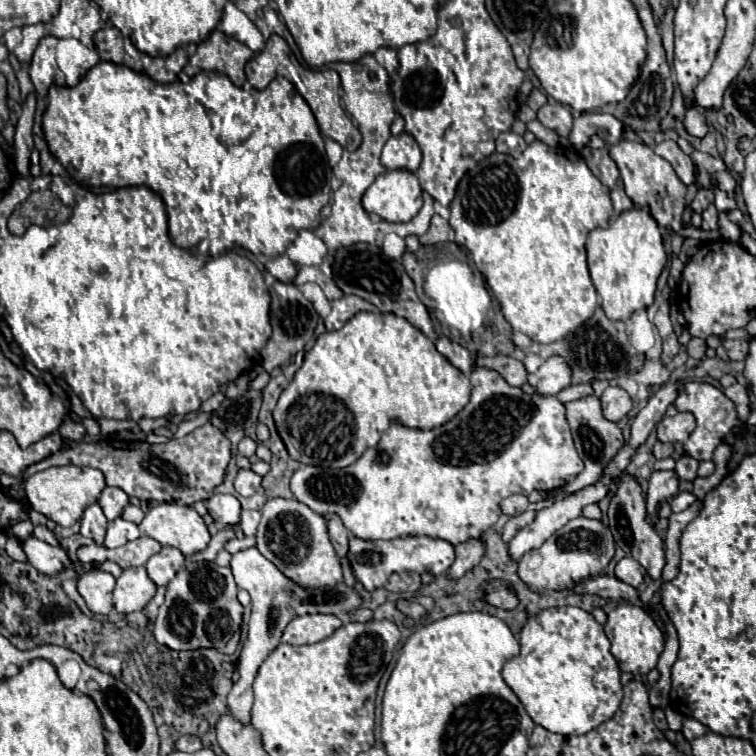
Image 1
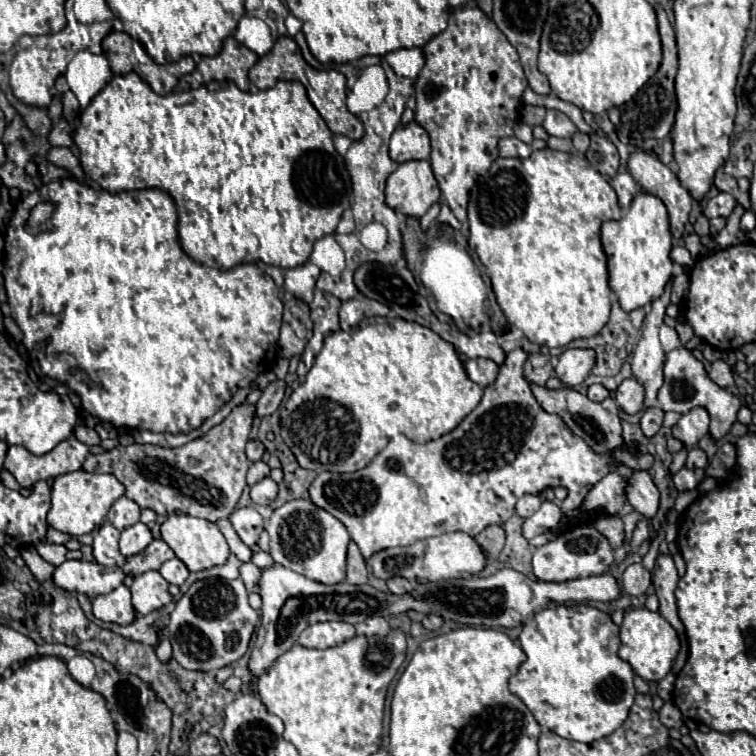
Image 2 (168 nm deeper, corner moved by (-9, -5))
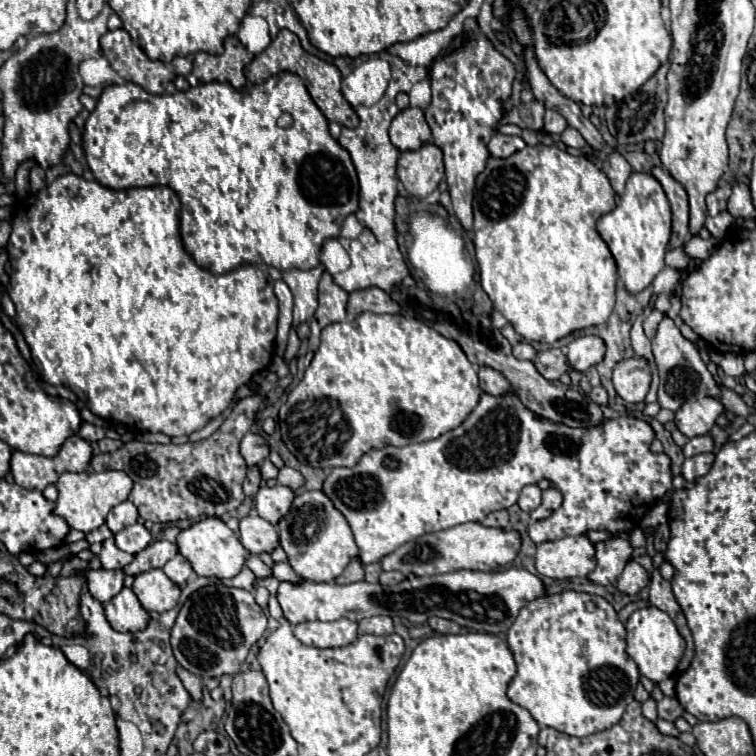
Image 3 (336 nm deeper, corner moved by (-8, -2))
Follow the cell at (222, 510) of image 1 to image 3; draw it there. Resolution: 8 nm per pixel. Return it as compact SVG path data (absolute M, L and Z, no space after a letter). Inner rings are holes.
M248 514L240 518L240 542L250 554L272 552L278 546L278 532L258 514Z

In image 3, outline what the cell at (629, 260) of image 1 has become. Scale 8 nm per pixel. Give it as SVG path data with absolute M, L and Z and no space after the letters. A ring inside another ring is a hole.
M634 172L626 182L620 206L598 220L598 232L616 260L618 276L626 290L638 294L648 288L656 274L666 266L664 254L670 240L670 204L660 182L650 174Z

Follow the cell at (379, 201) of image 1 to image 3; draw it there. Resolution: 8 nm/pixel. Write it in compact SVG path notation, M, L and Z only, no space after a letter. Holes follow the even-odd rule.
M426 144L416 152L402 152L398 158L398 180L412 198L426 198L444 178L442 150Z

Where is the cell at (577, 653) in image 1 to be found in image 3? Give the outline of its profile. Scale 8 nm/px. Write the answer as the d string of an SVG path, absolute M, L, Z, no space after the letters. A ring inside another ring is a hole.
M562 592L562 594L546 594L542 598L536 598L534 602L530 602L528 606L524 606L520 610L518 618L514 620L512 628L508 630L508 644L510 644L510 650L514 652L514 660L516 660L516 666L518 666L518 672L516 672L516 676L512 678L512 682L508 686L508 698L512 702L520 704L522 708L526 708L532 714L532 718L542 726L554 728L554 730L564 732L568 736L590 736L594 732L602 732L602 730L618 724L624 710L626 710L626 706L634 700L634 688L638 684L640 672L638 672L636 662L626 654L626 630L624 630L624 624L618 620L616 610L600 596L592 596L592 594L584 594L584 592ZM586 602L594 604L592 612L586 610Z

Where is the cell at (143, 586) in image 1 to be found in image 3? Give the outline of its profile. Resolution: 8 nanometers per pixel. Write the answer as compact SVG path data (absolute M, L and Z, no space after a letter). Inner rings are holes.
M148 570L134 576L132 590L148 612L166 612L176 606L180 596L180 588L162 570Z

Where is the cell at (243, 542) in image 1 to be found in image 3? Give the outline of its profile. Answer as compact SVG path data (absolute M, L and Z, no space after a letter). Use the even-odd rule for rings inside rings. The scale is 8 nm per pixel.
M274 562L272 574L274 574L278 580L286 580L286 582L298 582L298 580L300 580L300 578L294 574L292 566L286 564L286 562Z

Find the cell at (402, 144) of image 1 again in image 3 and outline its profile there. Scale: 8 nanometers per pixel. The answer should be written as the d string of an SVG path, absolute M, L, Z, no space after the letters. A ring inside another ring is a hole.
M408 106L402 110L390 126L390 142L400 150L420 150L422 146L432 142L430 128L424 120L422 108L412 108Z

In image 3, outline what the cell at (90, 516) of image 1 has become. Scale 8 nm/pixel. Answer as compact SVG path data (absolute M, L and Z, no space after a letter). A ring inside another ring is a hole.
M108 538L102 542L102 550L100 550L100 562L102 562L102 568L106 570L118 570L118 568L124 568L126 564L130 564L134 560L132 554L128 552L122 552L116 544L114 544L114 538Z

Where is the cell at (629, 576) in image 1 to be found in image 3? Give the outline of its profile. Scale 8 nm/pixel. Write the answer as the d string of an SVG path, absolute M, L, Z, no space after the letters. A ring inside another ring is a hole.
M630 560L622 572L622 576L618 578L618 590L624 594L638 594L644 586L650 584L650 576L648 572L634 560Z

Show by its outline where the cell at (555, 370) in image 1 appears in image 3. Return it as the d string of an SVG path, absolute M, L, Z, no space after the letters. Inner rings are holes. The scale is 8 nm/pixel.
M580 336L568 344L566 358L572 370L586 372L590 366L596 366L604 358L606 346L598 336Z

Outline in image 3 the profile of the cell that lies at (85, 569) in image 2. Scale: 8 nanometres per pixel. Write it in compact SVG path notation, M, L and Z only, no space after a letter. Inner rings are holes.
M88 568L78 574L86 578L90 594L100 602L108 602L114 594L118 594L122 590L122 580L124 580L122 570L104 570L104 568L92 570L92 568Z

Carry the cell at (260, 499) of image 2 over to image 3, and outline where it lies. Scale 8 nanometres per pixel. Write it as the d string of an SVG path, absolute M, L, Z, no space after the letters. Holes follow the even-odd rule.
M274 484L274 486L262 486L254 500L256 500L258 514L270 524L278 524L278 518L282 518L290 508L292 498L294 494L288 486Z

